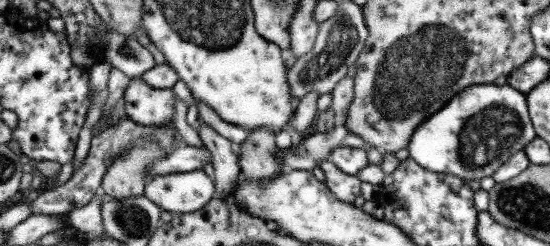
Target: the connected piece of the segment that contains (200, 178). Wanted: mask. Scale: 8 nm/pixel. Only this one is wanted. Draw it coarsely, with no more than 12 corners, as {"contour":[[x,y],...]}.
{"contour":[[201,169],[152,178],[160,210],[196,212],[215,196]]}

